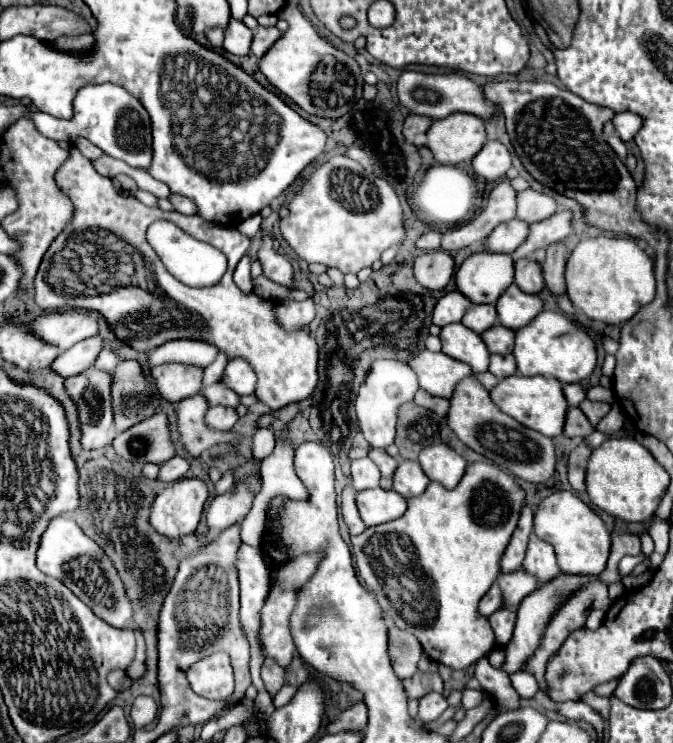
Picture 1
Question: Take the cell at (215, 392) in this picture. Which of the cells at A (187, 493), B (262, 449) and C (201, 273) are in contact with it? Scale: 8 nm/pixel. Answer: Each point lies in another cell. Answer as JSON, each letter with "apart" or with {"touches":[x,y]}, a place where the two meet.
{"A":"apart","B":"apart","C":"apart"}

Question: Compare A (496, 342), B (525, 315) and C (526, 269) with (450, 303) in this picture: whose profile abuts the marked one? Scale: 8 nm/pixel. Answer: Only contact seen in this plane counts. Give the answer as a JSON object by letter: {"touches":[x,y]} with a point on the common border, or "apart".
{"A":"apart","B":"apart","C":"apart"}

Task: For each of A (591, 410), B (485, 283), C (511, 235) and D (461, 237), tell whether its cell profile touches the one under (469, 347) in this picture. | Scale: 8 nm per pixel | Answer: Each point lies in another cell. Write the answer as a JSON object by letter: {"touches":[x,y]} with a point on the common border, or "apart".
{"A":"apart","B":"apart","C":"apart","D":"apart"}

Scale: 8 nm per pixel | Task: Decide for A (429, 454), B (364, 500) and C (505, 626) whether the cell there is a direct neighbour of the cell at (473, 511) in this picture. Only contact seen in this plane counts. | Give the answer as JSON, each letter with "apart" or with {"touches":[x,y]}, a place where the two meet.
{"A":{"touches":[457,484]},"B":{"touches":[392,519]},"C":{"touches":[492,630]}}

